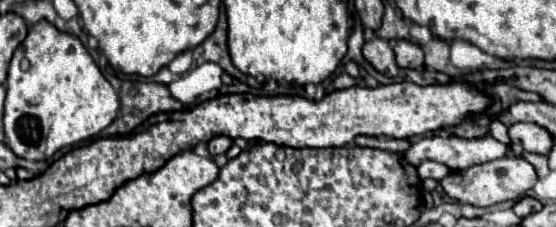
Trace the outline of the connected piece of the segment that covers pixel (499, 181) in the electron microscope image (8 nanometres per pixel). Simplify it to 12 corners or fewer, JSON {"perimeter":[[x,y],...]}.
{"perimeter":[[508,154],[452,172],[440,184],[478,208],[522,198],[536,184],[524,158]]}

